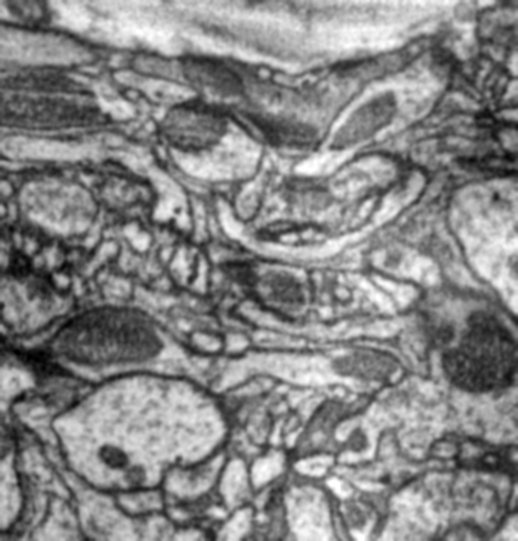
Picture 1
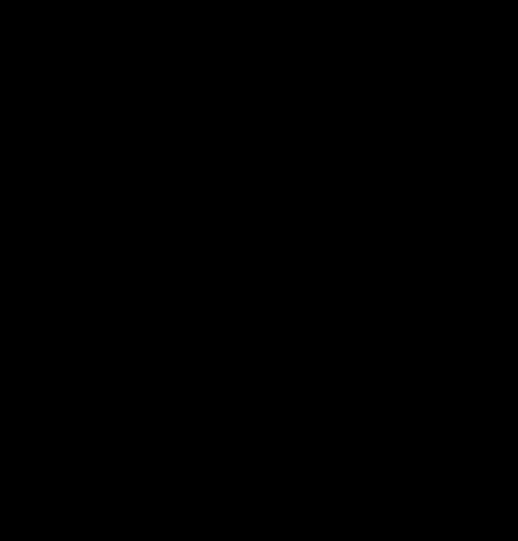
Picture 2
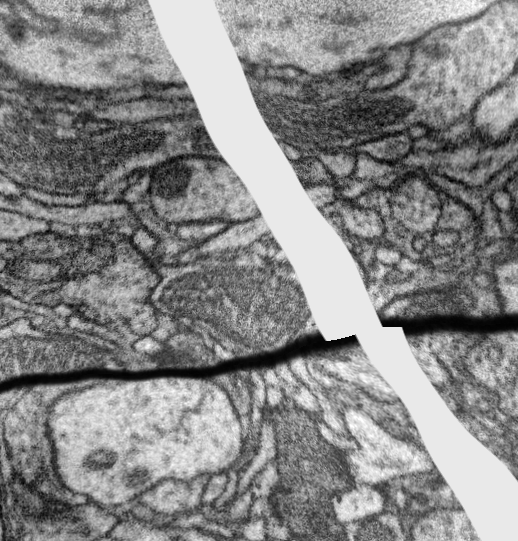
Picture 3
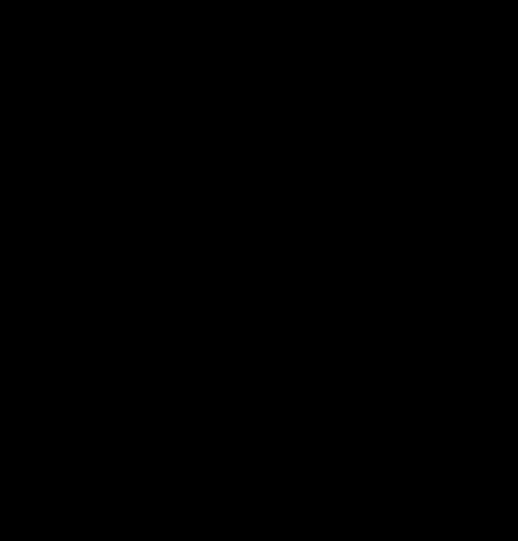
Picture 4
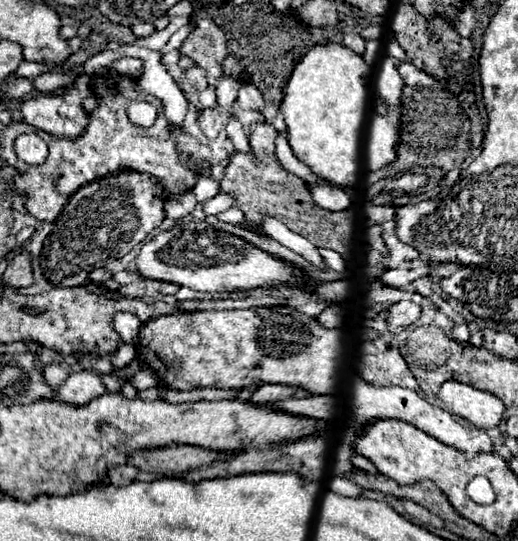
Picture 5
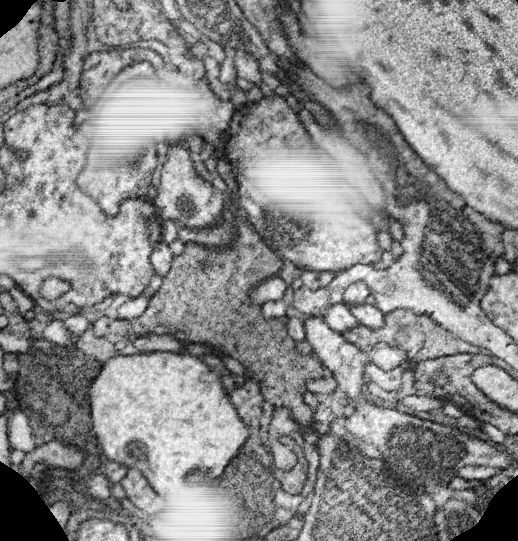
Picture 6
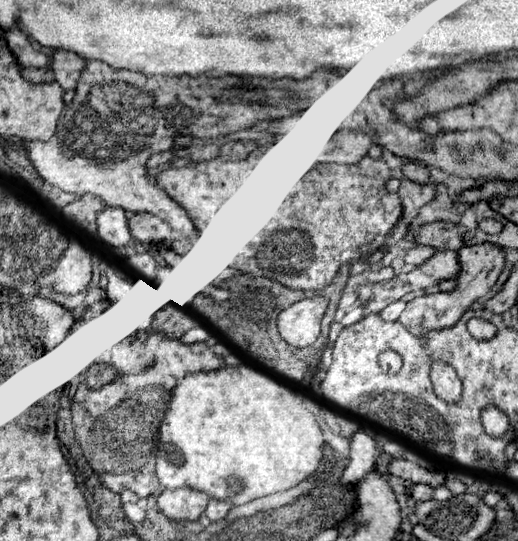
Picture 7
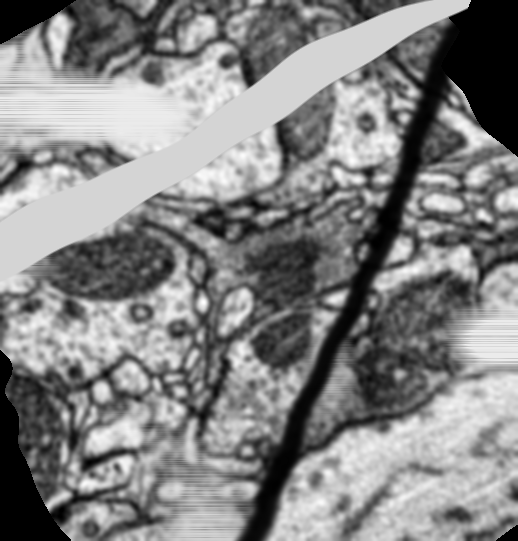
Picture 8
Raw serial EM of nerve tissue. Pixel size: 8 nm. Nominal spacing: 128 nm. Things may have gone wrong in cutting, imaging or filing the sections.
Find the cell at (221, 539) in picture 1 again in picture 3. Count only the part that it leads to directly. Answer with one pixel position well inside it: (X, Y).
(256, 530)

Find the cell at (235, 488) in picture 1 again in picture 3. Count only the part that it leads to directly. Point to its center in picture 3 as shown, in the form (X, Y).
(217, 485)

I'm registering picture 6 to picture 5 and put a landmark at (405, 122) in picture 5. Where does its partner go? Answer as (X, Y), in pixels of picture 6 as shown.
(231, 488)

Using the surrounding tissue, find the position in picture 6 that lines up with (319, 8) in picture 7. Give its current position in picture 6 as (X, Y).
(401, 41)

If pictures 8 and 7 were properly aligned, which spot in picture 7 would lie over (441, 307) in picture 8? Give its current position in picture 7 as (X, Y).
(87, 136)

